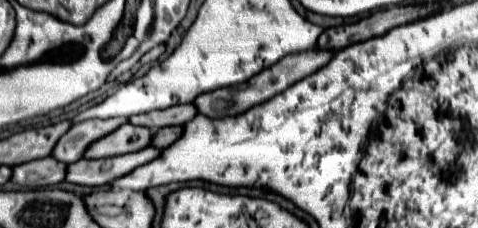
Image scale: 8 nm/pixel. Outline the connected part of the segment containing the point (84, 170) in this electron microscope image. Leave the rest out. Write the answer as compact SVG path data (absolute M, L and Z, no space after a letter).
M145 147L137 153L119 155L119 157L107 157L107 159L81 159L77 163L69 165L67 181L77 185L89 185L89 187L101 187L113 183L113 179L119 179L133 169L157 159L161 155L161 149L157 147Z

